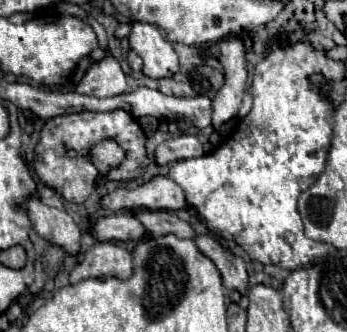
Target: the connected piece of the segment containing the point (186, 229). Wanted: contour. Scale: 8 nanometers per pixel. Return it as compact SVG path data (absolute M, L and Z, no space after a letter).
M143 210L139 214L135 214L141 224L153 234L153 236L163 236L163 234L175 234L179 238L195 238L195 232L191 230L191 226L181 220L179 216L171 214L171 212L165 212L165 210L155 210L155 212L149 212L149 210Z

